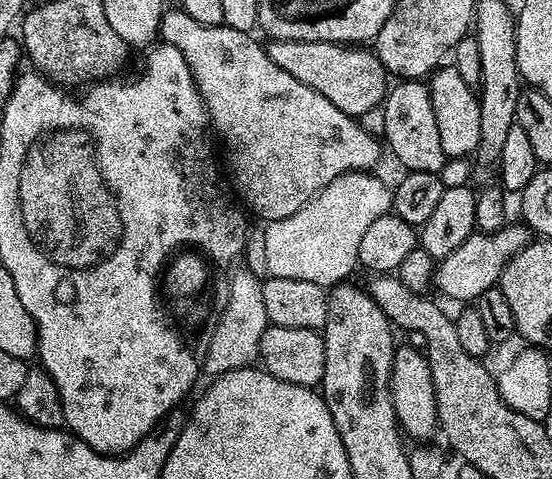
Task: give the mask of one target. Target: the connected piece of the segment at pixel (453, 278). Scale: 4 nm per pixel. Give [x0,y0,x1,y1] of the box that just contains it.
[433,222,532,301]

